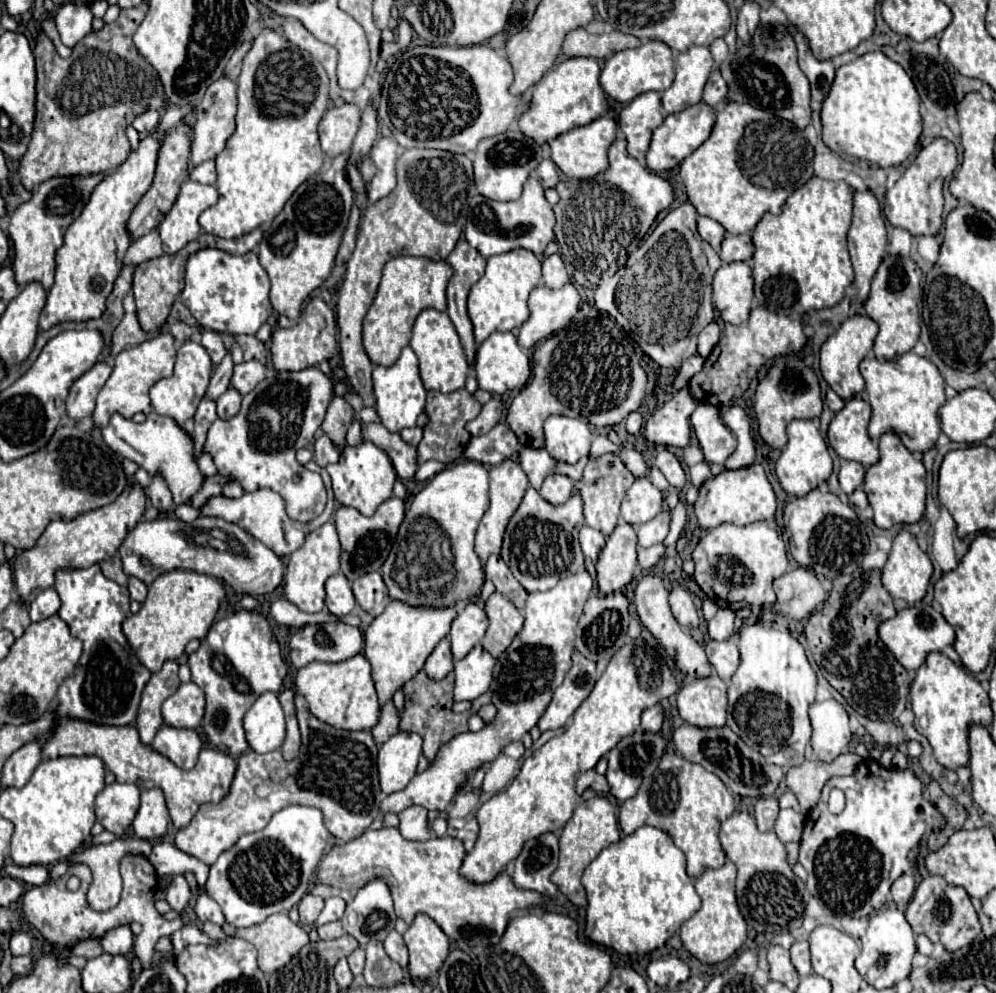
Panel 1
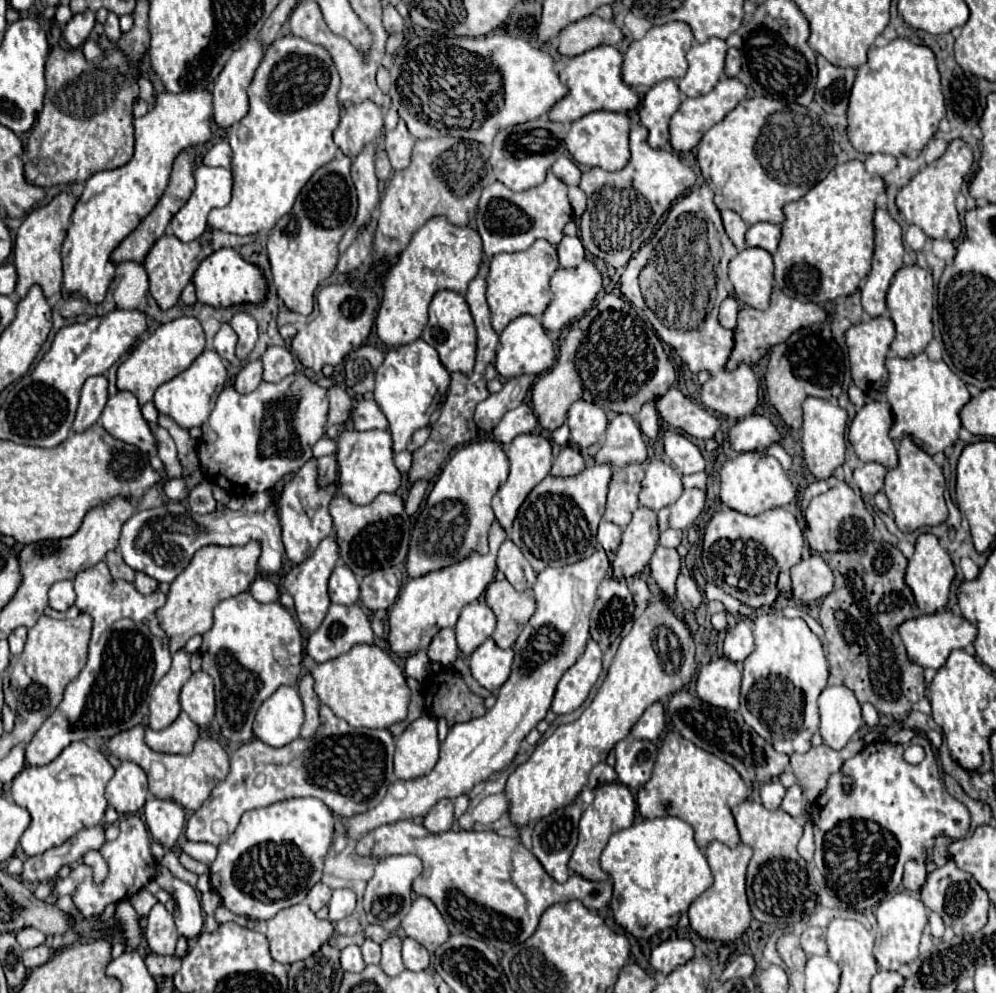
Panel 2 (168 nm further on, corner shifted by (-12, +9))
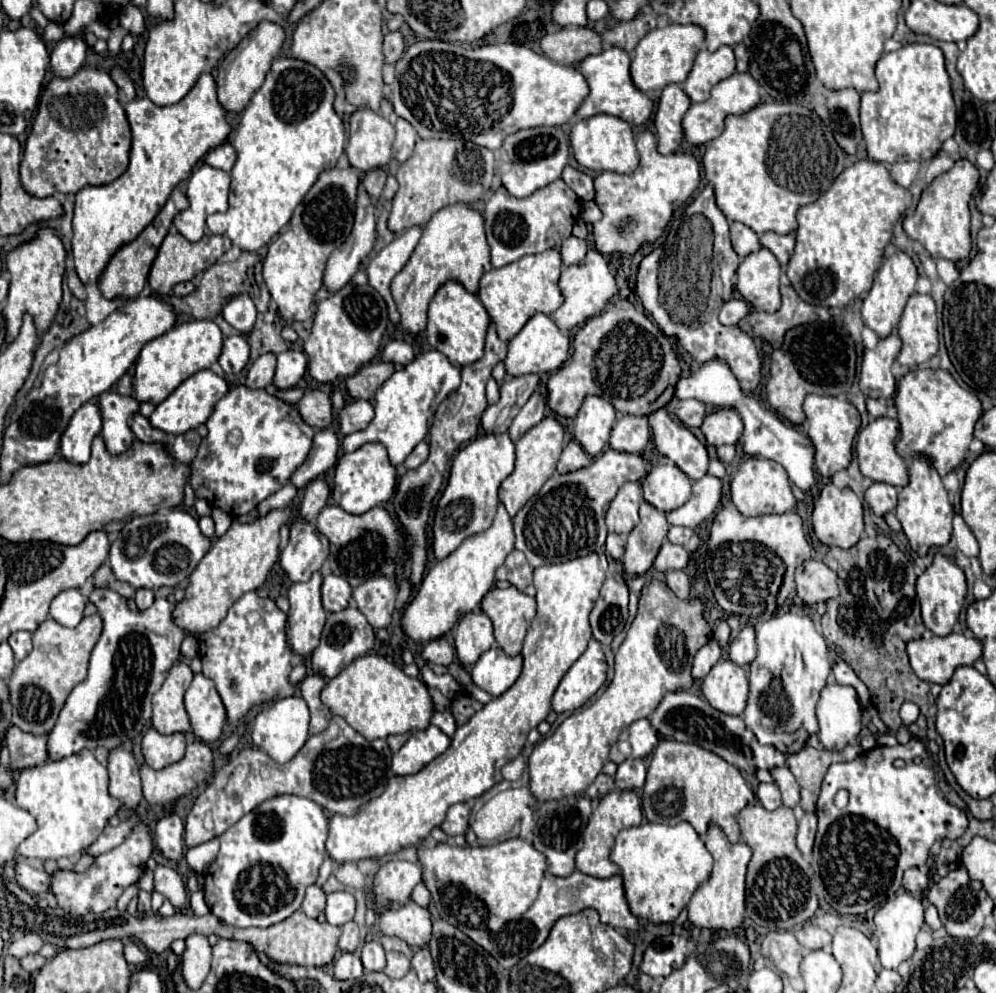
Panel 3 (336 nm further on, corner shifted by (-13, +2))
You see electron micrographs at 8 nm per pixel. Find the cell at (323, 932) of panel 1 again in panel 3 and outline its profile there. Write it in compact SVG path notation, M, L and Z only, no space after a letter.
M354 921L346 923L342 927L342 937L340 937L340 943L338 943L340 949L354 953L356 947L358 947L358 941L360 941L360 937L358 937L358 925Z

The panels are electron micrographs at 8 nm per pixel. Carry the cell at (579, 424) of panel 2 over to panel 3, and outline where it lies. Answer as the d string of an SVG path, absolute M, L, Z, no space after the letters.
M590 395L584 399L574 419L574 439L590 457L596 457L598 453L604 451L614 421L616 421L614 407L602 401L600 397Z

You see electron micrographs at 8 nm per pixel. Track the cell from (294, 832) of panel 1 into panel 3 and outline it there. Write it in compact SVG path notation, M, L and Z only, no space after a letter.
M278 795L260 803L252 813L244 815L218 837L220 853L208 873L204 873L204 895L210 911L234 927L270 927L284 921L300 909L306 887L318 879L318 869L326 857L326 837L328 819L318 803L296 795Z

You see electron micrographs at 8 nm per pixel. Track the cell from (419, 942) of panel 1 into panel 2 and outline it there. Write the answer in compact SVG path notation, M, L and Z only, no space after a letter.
M417 896L413 900L409 914L401 922L401 928L405 936L429 948L431 954L435 952L437 944L443 944L445 936L449 936L443 916L437 912L437 906L425 896Z

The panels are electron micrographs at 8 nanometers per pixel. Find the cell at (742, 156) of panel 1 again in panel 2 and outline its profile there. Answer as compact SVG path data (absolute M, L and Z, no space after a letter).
M771 98L741 100L719 124L705 132L697 148L697 162L705 182L715 194L717 208L737 212L749 226L759 222L783 224L783 206L799 200L817 182L821 182L837 166L839 156L839 146L827 140L819 114L815 114L807 106L789 106L781 100Z

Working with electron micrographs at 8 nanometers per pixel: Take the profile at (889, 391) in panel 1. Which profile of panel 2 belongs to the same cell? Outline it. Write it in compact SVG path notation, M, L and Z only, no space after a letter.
M925 352L915 358L887 358L887 370L889 384L885 396L895 418L889 436L893 440L913 438L913 442L929 456L951 448L961 430L959 412L971 400L965 382L955 376L945 362L933 362Z

